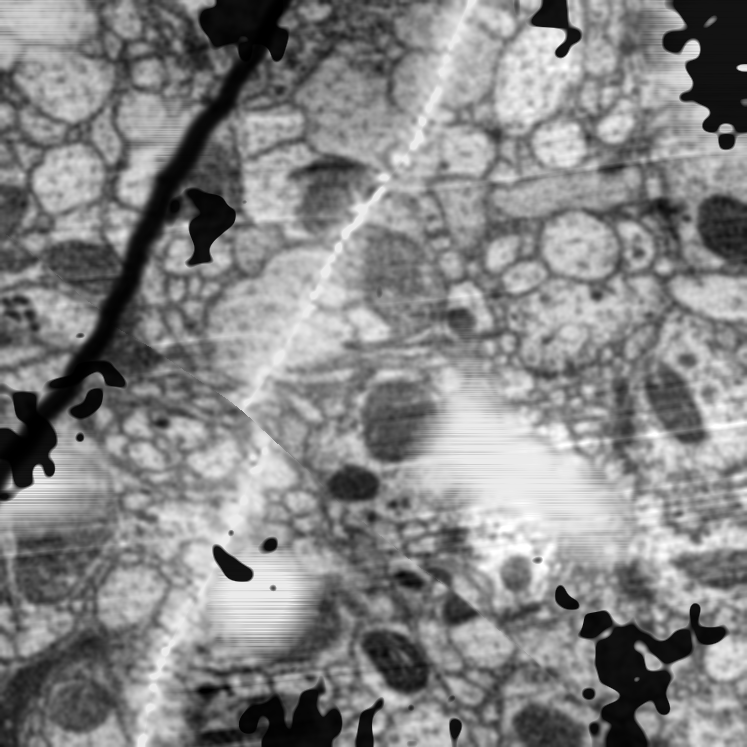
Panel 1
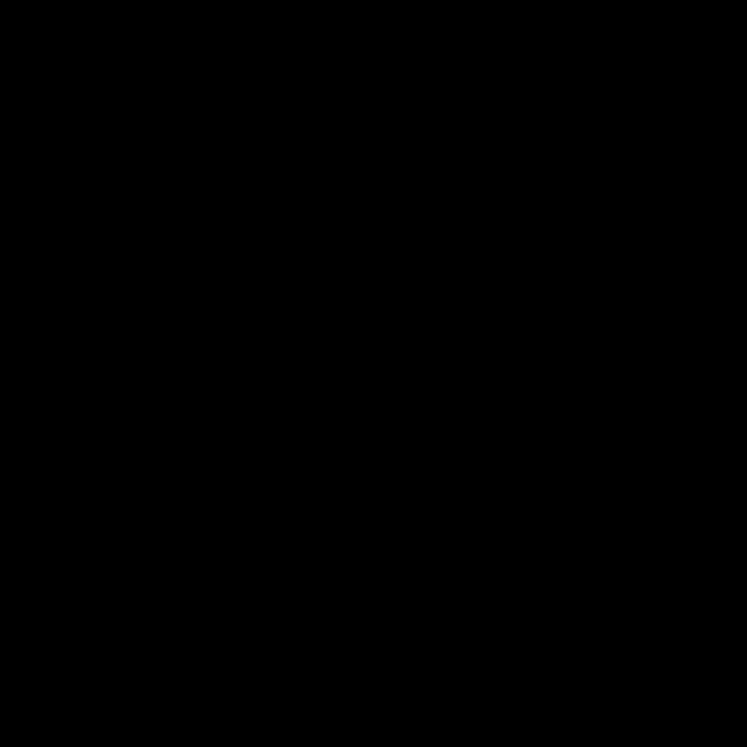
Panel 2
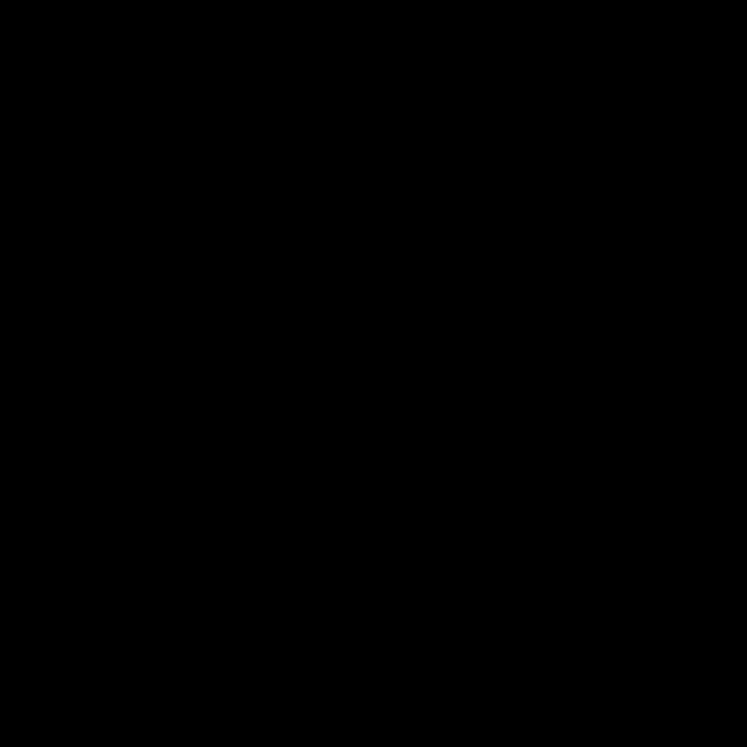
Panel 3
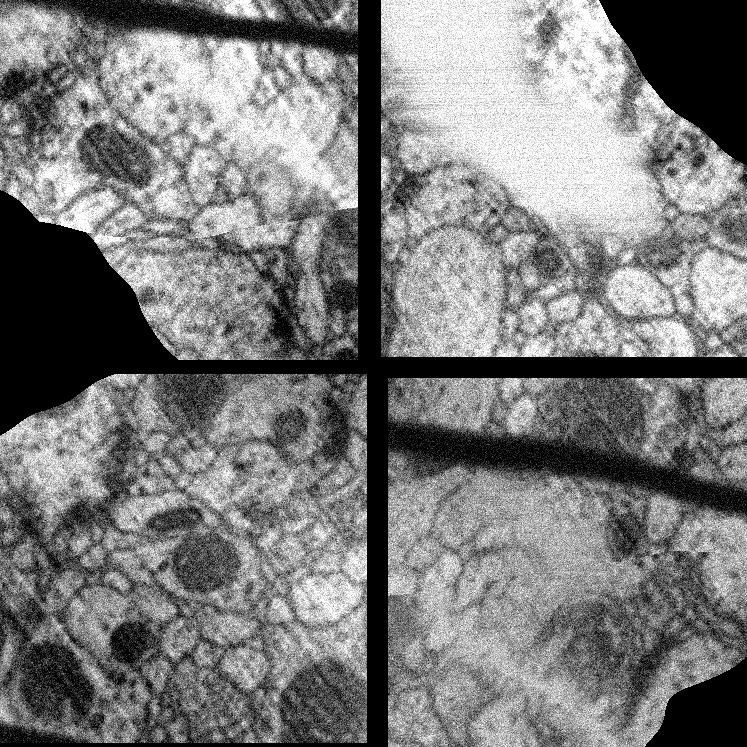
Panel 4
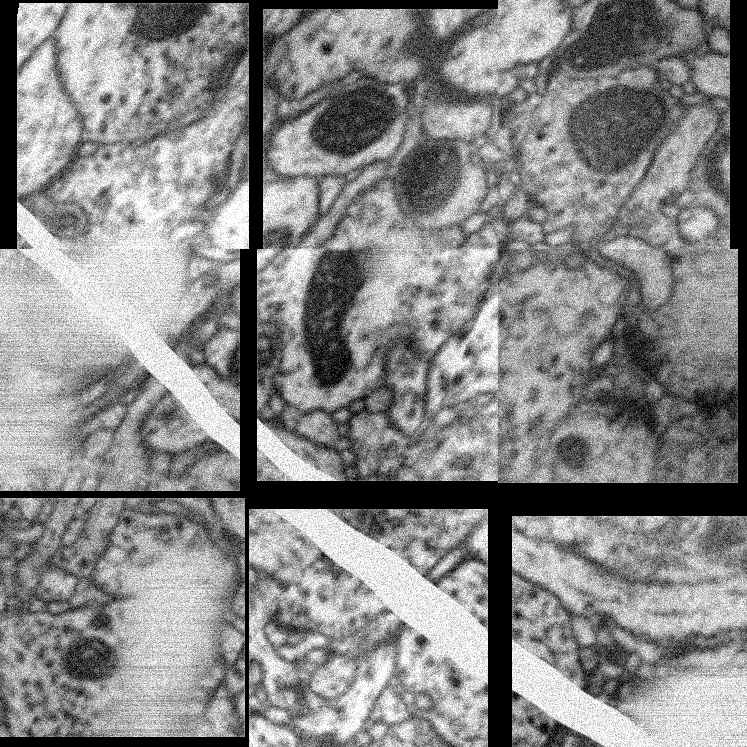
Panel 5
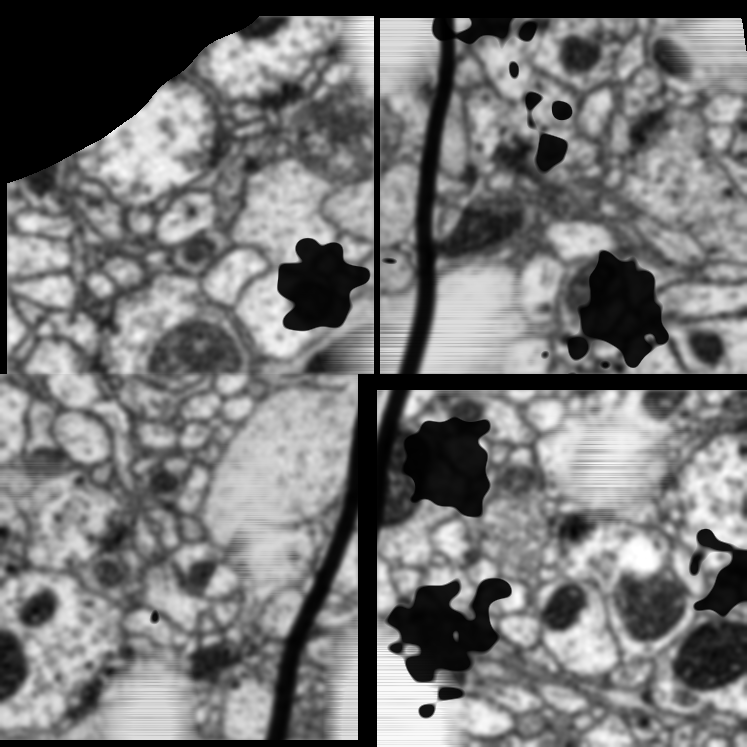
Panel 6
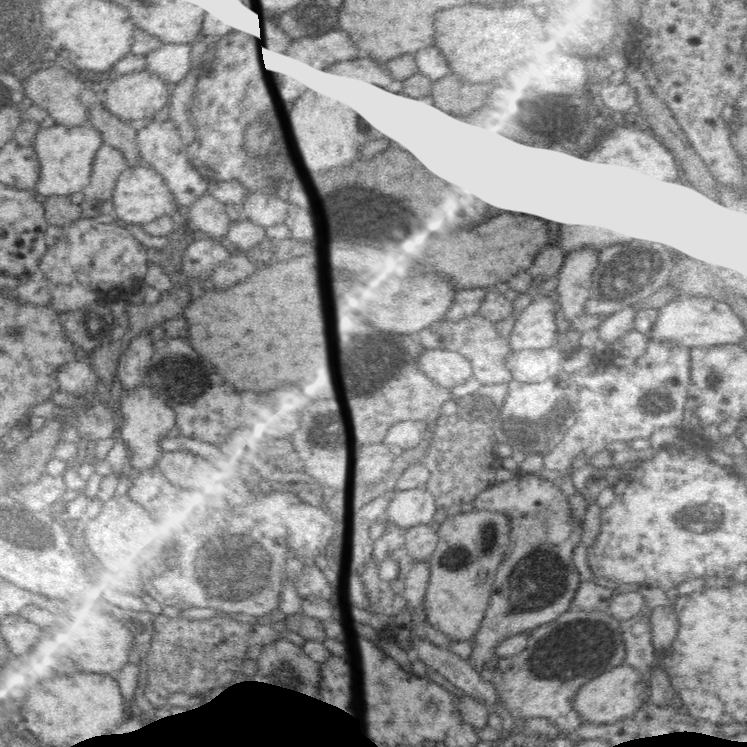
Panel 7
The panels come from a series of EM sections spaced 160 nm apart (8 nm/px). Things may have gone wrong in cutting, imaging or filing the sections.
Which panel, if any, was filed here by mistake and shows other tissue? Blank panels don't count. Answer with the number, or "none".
5

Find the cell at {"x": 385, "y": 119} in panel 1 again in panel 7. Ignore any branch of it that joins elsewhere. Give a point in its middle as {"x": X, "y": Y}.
{"x": 392, "y": 9}

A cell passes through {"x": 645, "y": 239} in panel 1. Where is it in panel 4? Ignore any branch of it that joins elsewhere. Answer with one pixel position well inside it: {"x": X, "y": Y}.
{"x": 201, "y": 169}

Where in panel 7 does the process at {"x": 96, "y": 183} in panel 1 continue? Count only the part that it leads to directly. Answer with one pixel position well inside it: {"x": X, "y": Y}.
{"x": 68, "y": 151}

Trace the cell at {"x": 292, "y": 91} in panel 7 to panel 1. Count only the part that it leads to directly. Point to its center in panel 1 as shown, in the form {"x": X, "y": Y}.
{"x": 258, "y": 130}

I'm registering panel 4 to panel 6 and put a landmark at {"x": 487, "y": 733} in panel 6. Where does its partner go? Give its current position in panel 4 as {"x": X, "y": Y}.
{"x": 163, "y": 490}

